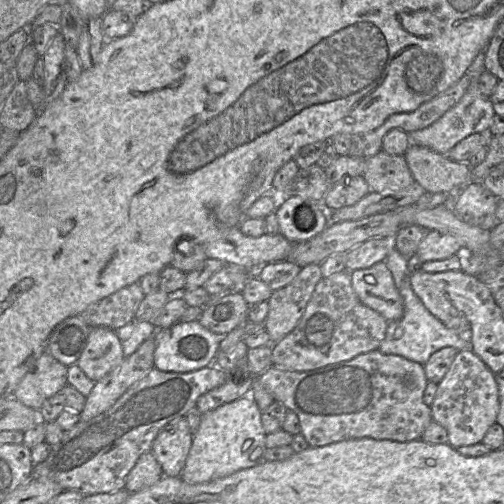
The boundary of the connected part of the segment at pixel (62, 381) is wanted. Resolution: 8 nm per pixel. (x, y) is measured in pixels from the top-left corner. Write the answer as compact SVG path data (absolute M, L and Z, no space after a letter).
M45 350L19 382L12 396L24 405L39 410L48 398L61 392L68 384L67 370Z

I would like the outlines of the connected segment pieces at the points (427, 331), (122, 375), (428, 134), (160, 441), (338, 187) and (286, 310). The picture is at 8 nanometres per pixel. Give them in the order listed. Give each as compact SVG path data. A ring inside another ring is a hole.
M392 240L392 250L389 253L388 257L386 258L385 262L386 262L387 267L392 273L395 286L403 298L404 313L401 319L396 320L396 321L390 321L388 323L388 327L386 330L386 336L384 340L381 342L381 345L379 346L378 350L383 354L399 355L408 360L420 363L422 365L425 365L427 363L427 361L429 360L430 356L433 353L437 352L438 350L444 347L453 347L458 351L471 350L470 341L462 340L459 337L459 335L455 333L455 331L447 328L441 321L439 321L434 315L432 315L426 309L426 307L423 305L421 300L414 293L411 287L411 282L410 282L411 273L407 267L408 259L404 257L403 255L401 255L394 248L393 240Z
M154 336L145 340L138 349L112 371L98 380L86 397L80 421L89 421L113 406L116 401L139 379L154 367Z
M485 50L476 56L465 74L468 75L470 82L462 98L431 125L408 133L411 138L411 144L421 145L440 154L447 155L457 143L469 135L489 132L495 112L490 98L484 96L479 90L479 79L483 71L485 71L484 61Z
M186 416L168 423L153 441L151 452L160 464L163 475L180 476L188 457L193 434Z
M363 175L346 177L330 187L322 204L330 212L346 206L352 206L370 192L370 187Z
M309 264L287 286L272 292L265 331L274 344L288 335L302 318L313 292L323 278L319 264Z

